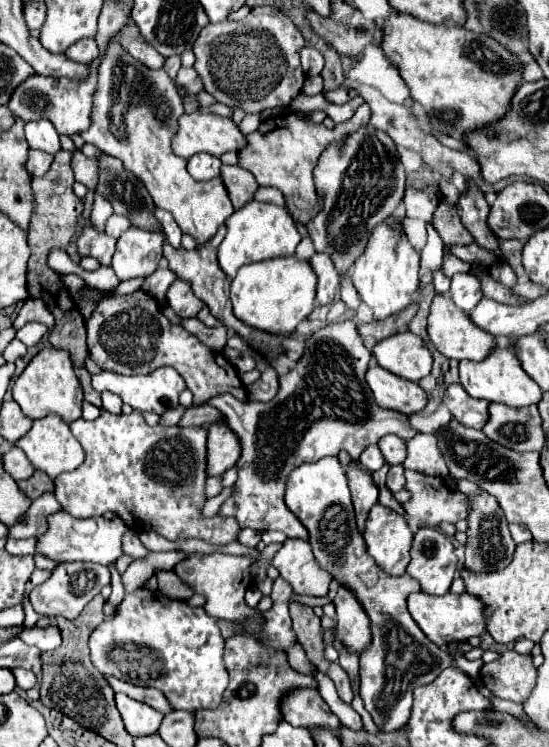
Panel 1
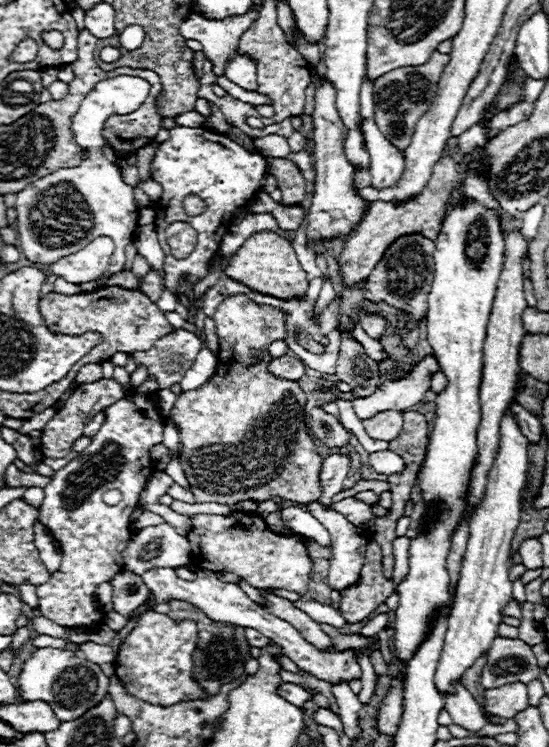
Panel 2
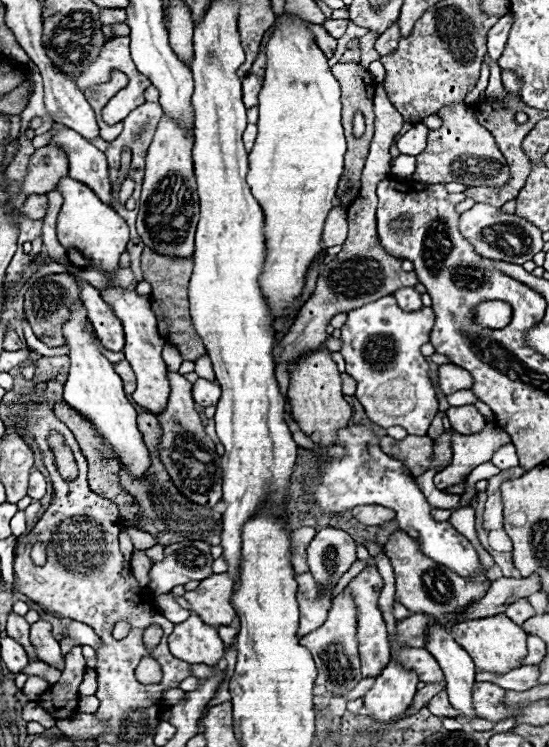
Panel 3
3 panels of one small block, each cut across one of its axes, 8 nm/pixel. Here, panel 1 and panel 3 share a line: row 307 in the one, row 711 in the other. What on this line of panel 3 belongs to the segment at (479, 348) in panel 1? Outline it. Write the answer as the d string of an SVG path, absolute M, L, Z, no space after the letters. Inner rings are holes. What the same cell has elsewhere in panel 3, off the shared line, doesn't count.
M446 692L436 694L436 696L428 702L428 708L430 708L430 712L432 712L434 716L440 716L440 718L456 718L456 710L450 706Z

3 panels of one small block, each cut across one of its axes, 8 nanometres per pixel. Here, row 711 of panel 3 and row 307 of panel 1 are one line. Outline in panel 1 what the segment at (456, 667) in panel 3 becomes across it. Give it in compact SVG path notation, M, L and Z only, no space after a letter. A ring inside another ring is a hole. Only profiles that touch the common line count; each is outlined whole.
M470 272L468 274L456 274L452 278L452 284L450 284L450 296L458 308L462 308L464 312L470 312L482 298L478 278L472 276Z

